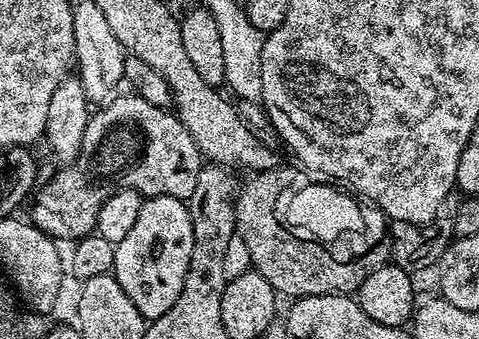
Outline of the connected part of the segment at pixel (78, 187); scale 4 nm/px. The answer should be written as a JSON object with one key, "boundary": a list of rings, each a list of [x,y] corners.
{"boundary":[[[116,95],[89,116],[79,155],[69,169],[59,168],[45,185],[43,182],[35,194],[36,202],[35,197],[31,202],[31,223],[57,242],[72,243],[93,232],[102,203],[118,191],[133,189],[145,199],[186,199],[198,183],[202,158],[175,112],[146,103],[141,97],[127,96]]]}

